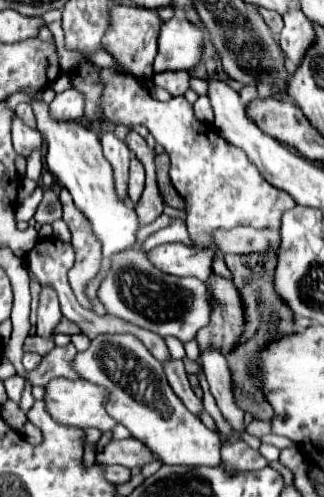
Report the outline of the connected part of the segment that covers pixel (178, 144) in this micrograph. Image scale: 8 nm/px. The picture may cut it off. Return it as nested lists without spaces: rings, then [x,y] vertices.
[[[104,69],[102,79],[106,81],[102,97],[104,117],[128,127],[132,127],[132,123],[140,123],[154,135],[156,143],[160,143],[170,155],[172,185],[186,201],[185,224],[195,246],[168,243],[154,247],[148,253],[148,261],[152,261],[156,269],[174,277],[196,277],[206,281],[212,273],[212,255],[218,253],[210,243],[210,233],[214,229],[232,229],[238,225],[280,229],[280,217],[296,205],[294,199],[264,181],[258,169],[248,161],[246,153],[224,141],[212,125],[198,121],[192,105],[184,97],[172,97],[166,103],[154,101],[144,85],[112,69]]]

